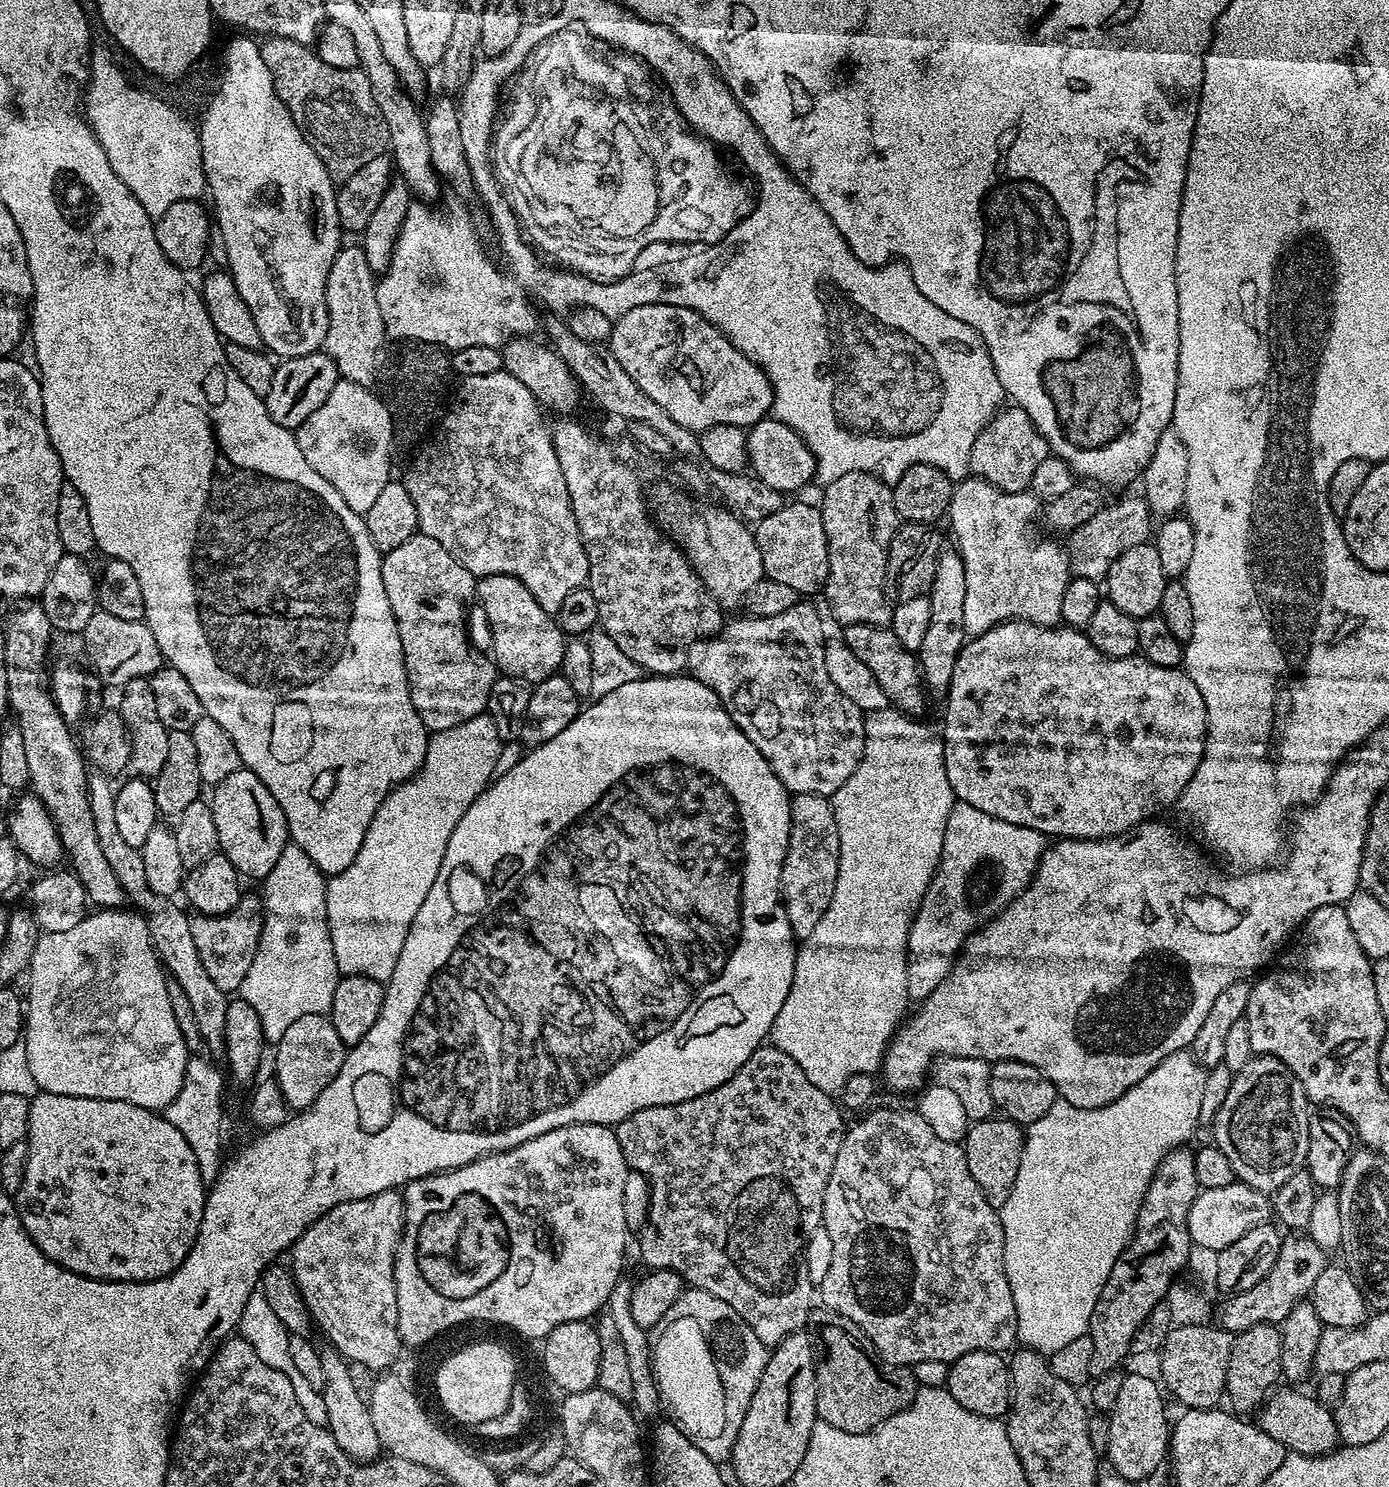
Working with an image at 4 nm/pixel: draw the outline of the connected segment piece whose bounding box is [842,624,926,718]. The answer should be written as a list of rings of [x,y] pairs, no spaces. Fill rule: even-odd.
[[[850,624],[843,629],[842,638],[866,666],[878,678],[878,686],[886,690],[886,698],[889,705],[899,708],[902,712],[907,712],[909,716],[916,718],[924,708],[924,696],[926,689],[922,683],[920,665],[917,657],[911,652],[907,652],[898,642],[898,638],[893,634],[891,627],[877,626],[874,624]]]

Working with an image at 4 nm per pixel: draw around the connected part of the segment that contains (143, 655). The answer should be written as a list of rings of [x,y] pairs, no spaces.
[[[97,611],[90,622],[86,622],[82,633],[84,639],[84,652],[88,655],[88,660],[92,663],[100,680],[104,684],[113,684],[116,690],[123,688],[126,682],[130,682],[139,676],[151,677],[157,670],[165,667],[164,655],[160,652],[158,642],[154,638],[152,631],[148,629],[144,620],[127,620],[126,618],[114,618],[114,614],[106,614]]]

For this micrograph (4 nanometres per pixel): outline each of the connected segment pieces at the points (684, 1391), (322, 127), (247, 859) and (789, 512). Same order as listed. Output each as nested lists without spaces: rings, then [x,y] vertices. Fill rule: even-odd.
[[[689,1287],[657,1324],[651,1345],[652,1368],[663,1409],[671,1410],[671,1419],[677,1423],[698,1450],[716,1463],[727,1461],[741,1429],[742,1419],[749,1409],[750,1398],[757,1389],[768,1361],[769,1349],[750,1330],[748,1323],[722,1298],[714,1298],[701,1288]]]
[[[281,36],[263,37],[260,44],[262,62],[270,69],[274,78],[274,90],[282,98],[282,102],[290,110],[297,126],[304,131],[304,136],[310,142],[310,146],[322,158],[326,170],[337,181],[343,182],[356,170],[362,168],[372,158],[377,158],[386,152],[388,127],[382,120],[382,110],[378,108],[378,102],[374,102],[374,93],[370,90],[370,82],[366,82],[366,74],[359,67],[335,68],[326,66],[320,56],[307,44],[299,44],[290,38]]]
[[[241,767],[234,774],[222,778],[211,789],[210,803],[214,814],[214,826],[218,829],[219,851],[234,866],[241,877],[248,876],[256,882],[263,882],[274,870],[282,850],[288,843],[288,823],[286,814],[282,814],[282,806],[274,802],[274,794],[266,790],[262,778],[249,768]]]
[[[784,502],[780,509],[774,514],[755,525],[756,541],[758,550],[762,554],[762,566],[767,579],[774,582],[782,582],[785,586],[790,586],[797,594],[804,592],[819,593],[828,581],[828,543],[826,542],[826,530],[822,522],[822,514],[815,503],[812,504],[790,504]]]

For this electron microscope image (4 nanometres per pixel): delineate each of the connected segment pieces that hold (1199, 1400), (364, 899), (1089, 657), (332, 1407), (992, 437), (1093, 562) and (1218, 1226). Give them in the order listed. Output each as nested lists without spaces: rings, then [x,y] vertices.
[[[1212,1322],[1184,1324],[1181,1328],[1179,1325],[1172,1333],[1167,1349],[1168,1377],[1162,1380],[1167,1395],[1171,1399],[1173,1396],[1184,1408],[1217,1407],[1225,1395],[1226,1366],[1230,1366],[1232,1337],[1233,1333]]]
[[[486,714],[470,718],[458,726],[450,726],[450,730],[431,733],[422,766],[409,780],[403,780],[392,789],[380,803],[366,830],[366,838],[362,838],[358,854],[354,854],[354,862],[336,876],[327,877],[328,929],[334,948],[334,962],[341,976],[365,976],[381,982],[392,977],[394,966],[398,966],[398,954],[402,954],[402,946],[406,946],[406,934],[422,902],[426,902],[426,894],[430,894],[434,878],[438,878],[442,858],[446,858],[446,842],[450,842],[454,826],[458,826],[474,798],[487,790],[497,775],[500,747],[502,741],[494,726],[494,718]]]
[[[1007,620],[965,643],[954,662],[946,703],[942,732],[944,761],[946,776],[950,778],[950,790],[957,801],[969,803],[975,809],[984,810],[1017,826],[1038,830],[1047,838],[1062,840],[1105,840],[1128,832],[1145,820],[1159,817],[1163,808],[1171,804],[1173,807],[1179,801],[1182,790],[1186,790],[1190,778],[1194,778],[1194,770],[1198,770],[1198,762],[1202,762],[1204,743],[1208,737],[1206,702],[1202,702],[1198,686],[1190,682],[1183,667],[1154,666],[1154,662],[1139,654],[1122,658],[1107,656],[1098,651],[1088,635],[1079,628],[1047,628],[1025,620]]]
[[[331,1346],[320,1348],[320,1357],[322,1358],[322,1371],[324,1371],[326,1382],[324,1389],[320,1391],[322,1398],[326,1402],[327,1429],[342,1446],[342,1450],[351,1460],[361,1462],[371,1462],[381,1455],[382,1449],[378,1430],[374,1430],[374,1418],[370,1418],[370,1410],[365,1393],[360,1392],[356,1385],[356,1380],[352,1377],[354,1371],[353,1365],[344,1359],[343,1354]]]
[[[1015,406],[1001,407],[992,421],[974,438],[974,450],[970,450],[969,473],[973,477],[990,482],[1003,492],[1029,491],[1034,470],[1046,462],[1050,449],[1046,438],[1030,422],[1030,414]]]
[[[1143,495],[1128,496],[1117,504],[1111,504],[1101,508],[1094,518],[1090,518],[1090,522],[1082,522],[1082,526],[1075,528],[1067,537],[1068,567],[1073,577],[1103,581],[1118,554],[1130,550],[1130,546],[1149,543],[1154,532],[1154,513]]]
[[[1237,1182],[1230,1186],[1218,1186],[1218,1190],[1205,1188],[1198,1192],[1196,1201],[1190,1206],[1189,1237],[1197,1249],[1205,1248],[1209,1254],[1215,1254],[1230,1246],[1230,1242],[1238,1242],[1246,1230],[1269,1223],[1273,1216],[1271,1199],[1250,1186]]]

